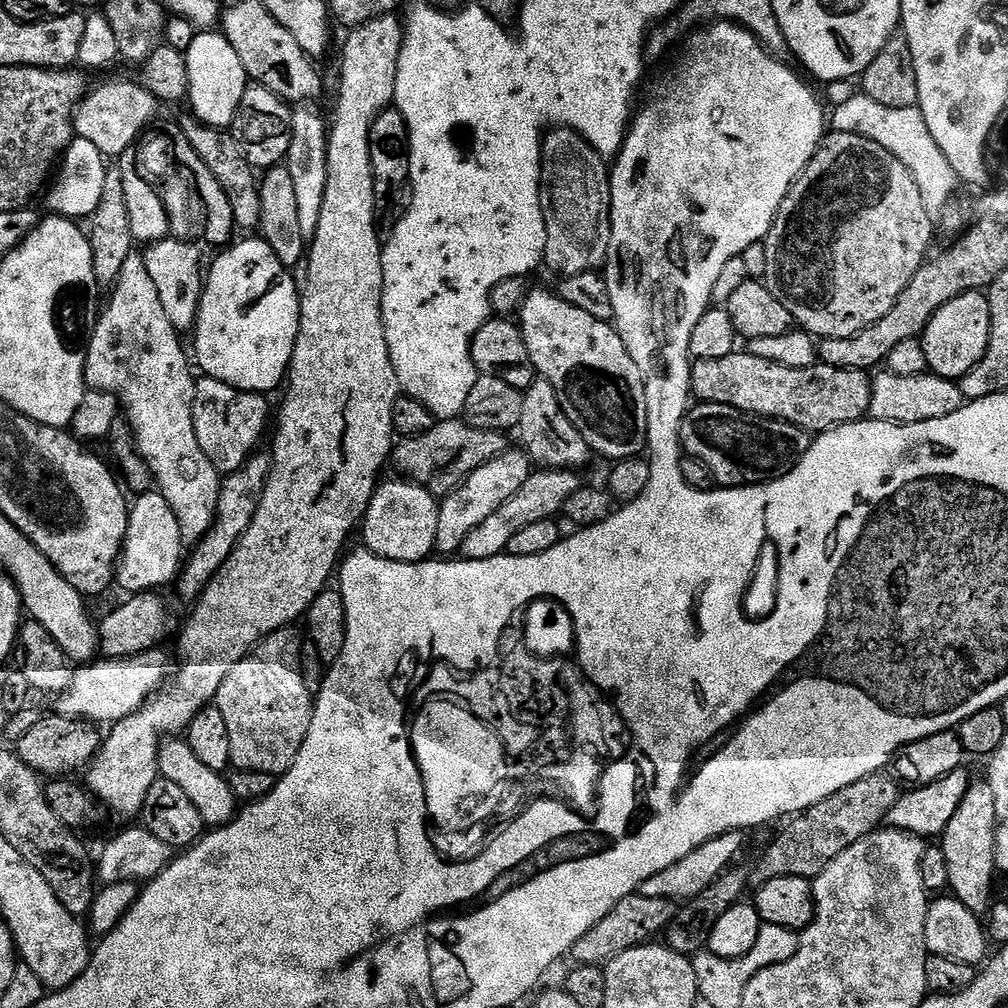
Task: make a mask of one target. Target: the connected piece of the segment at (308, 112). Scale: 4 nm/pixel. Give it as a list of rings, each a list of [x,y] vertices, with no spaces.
[[[305,102],[292,108],[292,137],[286,167],[290,170],[290,179],[294,182],[294,190],[298,201],[298,219],[302,225],[302,234],[306,238],[316,235],[318,218],[322,214],[322,202],[326,194],[326,178],[328,177],[328,133],[326,120],[311,103]]]

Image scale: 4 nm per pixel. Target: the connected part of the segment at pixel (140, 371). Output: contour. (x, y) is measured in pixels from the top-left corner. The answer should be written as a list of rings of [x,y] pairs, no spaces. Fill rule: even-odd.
[[[133,250],[126,262],[122,262],[122,270],[110,293],[112,297],[108,300],[108,309],[101,316],[99,313],[92,329],[84,371],[85,385],[98,392],[114,394],[120,401],[128,425],[136,436],[140,453],[154,474],[155,487],[172,507],[178,520],[183,543],[195,546],[210,530],[216,517],[222,473],[214,466],[214,462],[210,462],[210,458],[206,458],[202,446],[198,446],[198,434],[194,434],[192,403],[197,377],[192,376],[193,365],[189,353],[187,356],[180,345],[181,333],[170,326],[170,318],[166,318],[166,310],[154,287],[154,278],[150,278],[150,270],[146,270],[146,262],[139,251]]]

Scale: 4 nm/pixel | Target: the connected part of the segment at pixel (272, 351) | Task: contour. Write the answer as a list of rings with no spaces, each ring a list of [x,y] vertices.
[[[244,240],[241,244],[233,243],[231,246],[225,247],[224,252],[212,264],[212,269],[207,269],[206,279],[204,282],[204,293],[200,296],[200,309],[198,310],[198,318],[196,319],[196,327],[194,329],[194,337],[196,336],[196,356],[194,352],[194,360],[198,365],[199,371],[205,376],[213,376],[216,380],[221,380],[223,384],[228,384],[237,392],[258,392],[268,394],[271,388],[276,388],[285,383],[288,375],[288,364],[292,361],[294,354],[294,346],[298,338],[298,330],[300,329],[300,298],[301,289],[296,288],[296,280],[291,271],[285,268],[282,262],[278,262],[278,254],[274,254],[274,250],[270,250],[270,246],[263,242],[255,244],[252,240]]]

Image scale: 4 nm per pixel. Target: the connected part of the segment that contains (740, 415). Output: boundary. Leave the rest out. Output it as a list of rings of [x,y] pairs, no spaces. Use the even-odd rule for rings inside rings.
[[[703,402],[689,407],[680,435],[683,451],[698,458],[698,462],[706,462],[713,481],[726,488],[768,484],[790,474],[808,453],[812,441],[809,433],[790,422],[755,416],[729,404]]]

